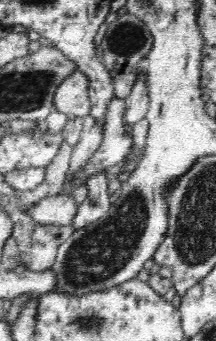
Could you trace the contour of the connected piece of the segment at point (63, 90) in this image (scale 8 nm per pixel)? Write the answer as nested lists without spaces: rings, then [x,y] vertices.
[[[75,71],[68,76],[54,94],[54,108],[64,114],[76,117],[90,115],[89,79],[86,74]]]

